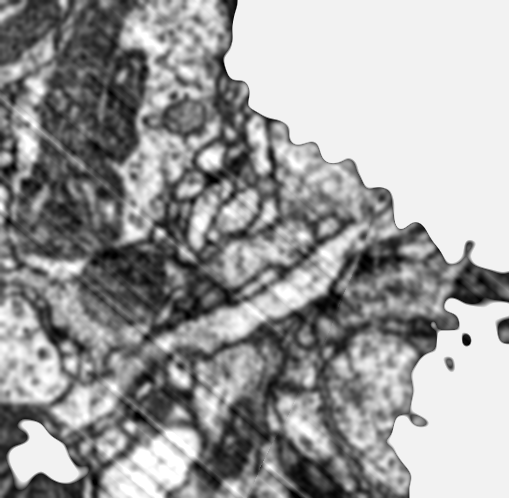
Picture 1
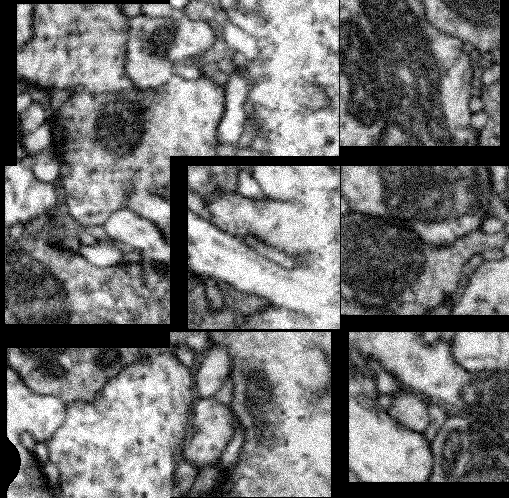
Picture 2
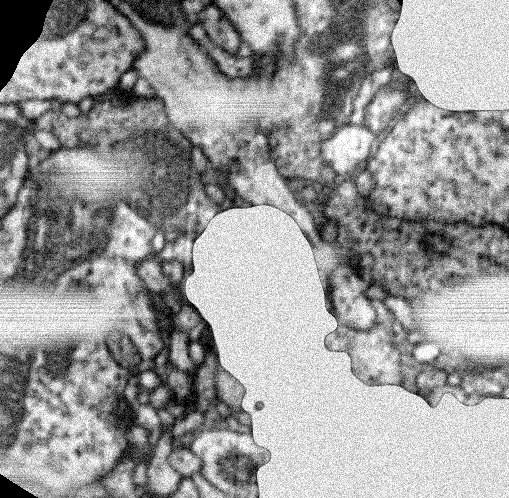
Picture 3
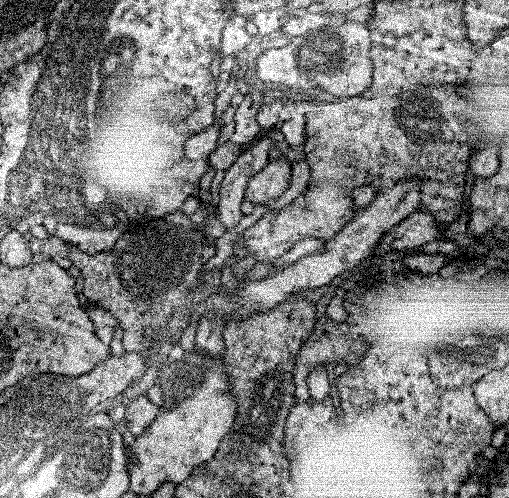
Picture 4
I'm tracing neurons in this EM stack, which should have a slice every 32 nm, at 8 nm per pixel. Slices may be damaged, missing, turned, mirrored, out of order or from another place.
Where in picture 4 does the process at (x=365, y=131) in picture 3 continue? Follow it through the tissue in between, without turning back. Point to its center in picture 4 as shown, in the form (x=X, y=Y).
(x=318, y=380)

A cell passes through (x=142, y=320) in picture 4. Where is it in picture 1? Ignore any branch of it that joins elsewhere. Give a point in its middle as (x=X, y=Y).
(x=114, y=305)

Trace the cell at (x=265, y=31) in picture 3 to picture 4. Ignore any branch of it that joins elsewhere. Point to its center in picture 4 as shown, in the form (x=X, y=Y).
(x=199, y=408)

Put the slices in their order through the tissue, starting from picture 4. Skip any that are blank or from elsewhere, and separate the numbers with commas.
4, 1, 2, 3

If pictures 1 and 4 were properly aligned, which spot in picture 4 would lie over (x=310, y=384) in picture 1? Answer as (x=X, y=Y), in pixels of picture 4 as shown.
(x=321, y=395)

